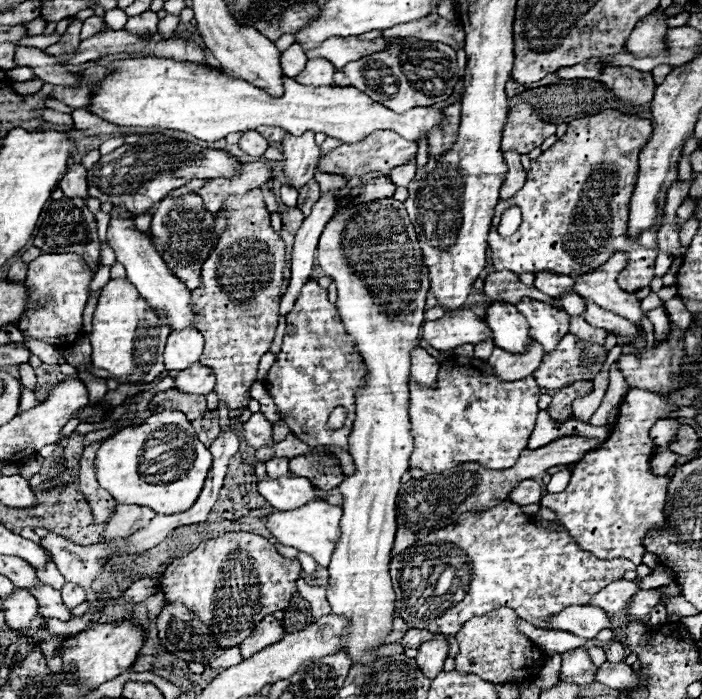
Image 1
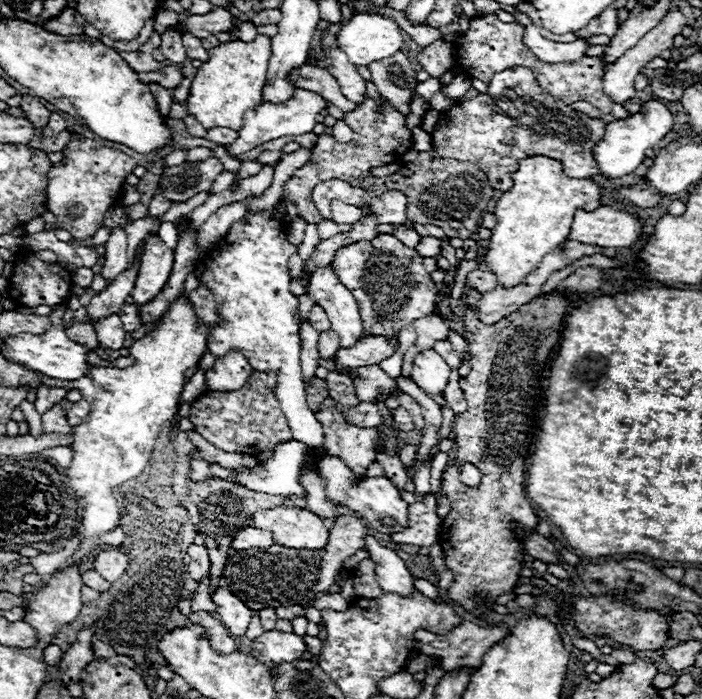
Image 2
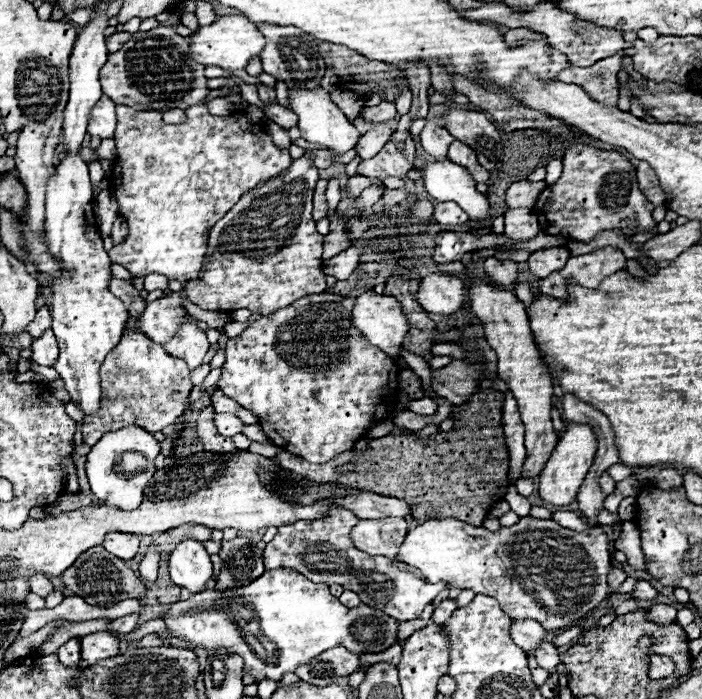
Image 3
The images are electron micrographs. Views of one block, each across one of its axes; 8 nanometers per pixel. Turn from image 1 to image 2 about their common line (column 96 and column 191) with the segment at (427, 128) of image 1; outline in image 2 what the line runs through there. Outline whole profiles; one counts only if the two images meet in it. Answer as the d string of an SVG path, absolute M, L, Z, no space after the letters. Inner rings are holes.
M258 34L258 40L254 40L254 44L232 40L208 50L208 56L210 58L202 62L196 78L192 80L192 88L186 100L188 114L194 116L204 128L242 128L242 114L250 108L260 106L260 94L266 82L266 68L270 60L270 38Z

